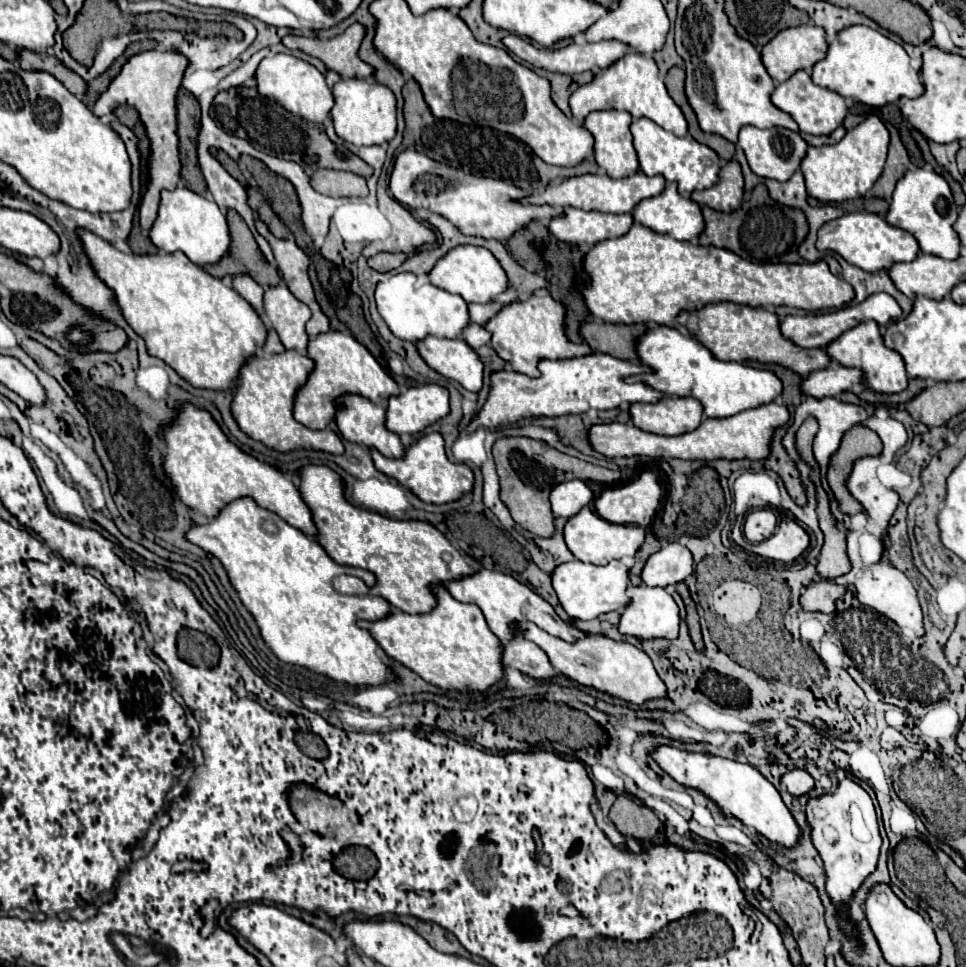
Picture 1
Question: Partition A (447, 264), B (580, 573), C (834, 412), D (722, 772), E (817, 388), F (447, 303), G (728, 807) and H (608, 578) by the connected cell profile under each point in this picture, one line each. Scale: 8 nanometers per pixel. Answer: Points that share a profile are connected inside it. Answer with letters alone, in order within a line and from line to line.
A
B H
C
D G
E
F

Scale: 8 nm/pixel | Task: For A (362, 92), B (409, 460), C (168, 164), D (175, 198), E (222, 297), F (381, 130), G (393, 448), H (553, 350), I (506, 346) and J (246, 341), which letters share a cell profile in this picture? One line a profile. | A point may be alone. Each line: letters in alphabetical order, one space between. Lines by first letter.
A F
B
C
D
E J
G
H I

